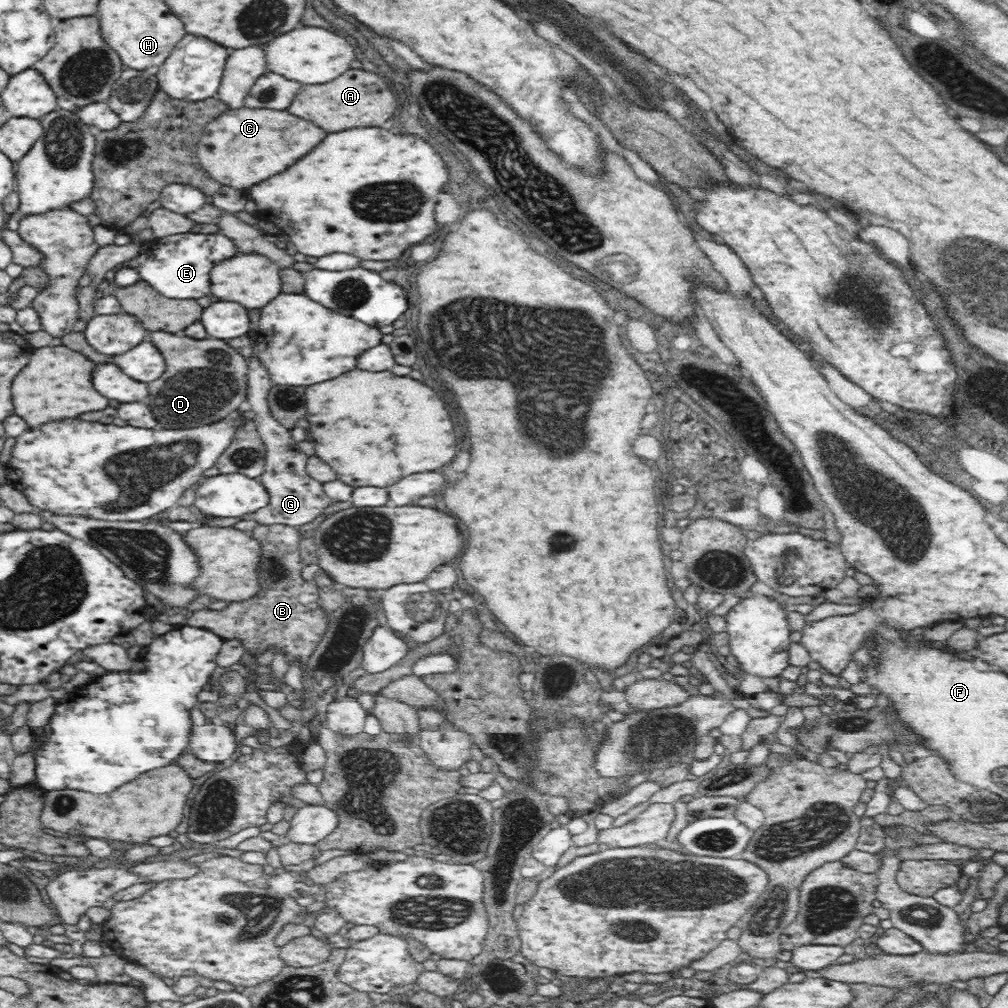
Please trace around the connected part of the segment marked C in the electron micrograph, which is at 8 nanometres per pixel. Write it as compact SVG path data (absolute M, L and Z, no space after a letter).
M250 108L228 109L216 120L204 125L196 146L201 168L220 184L246 191L263 180L286 170L290 164L308 154L326 132L308 120L288 114L286 110Z

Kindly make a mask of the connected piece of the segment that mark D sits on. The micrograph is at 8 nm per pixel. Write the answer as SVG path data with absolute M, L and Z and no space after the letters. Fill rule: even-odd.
M150 332L150 338L168 364L164 376L146 383L148 407L152 408L159 428L200 428L214 421L224 421L232 412L246 405L247 359L238 349L228 346L224 340L194 340L170 332ZM192 372L196 374L192 376Z

